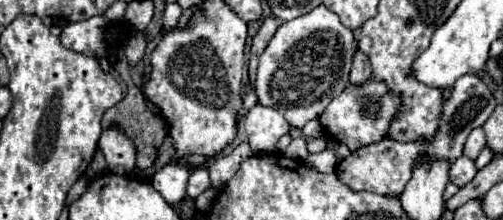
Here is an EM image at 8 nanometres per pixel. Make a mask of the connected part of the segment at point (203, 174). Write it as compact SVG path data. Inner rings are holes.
M197 167L193 169L191 177L189 177L189 185L187 185L187 195L189 197L197 197L203 191L207 191L211 187L211 179L209 179L209 171L207 167Z

